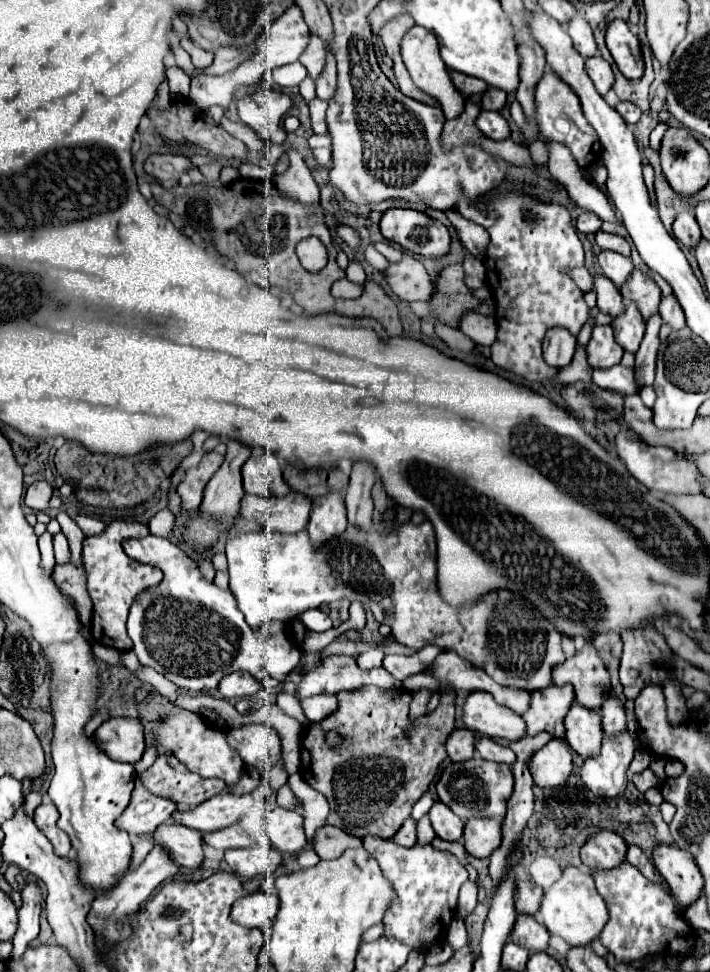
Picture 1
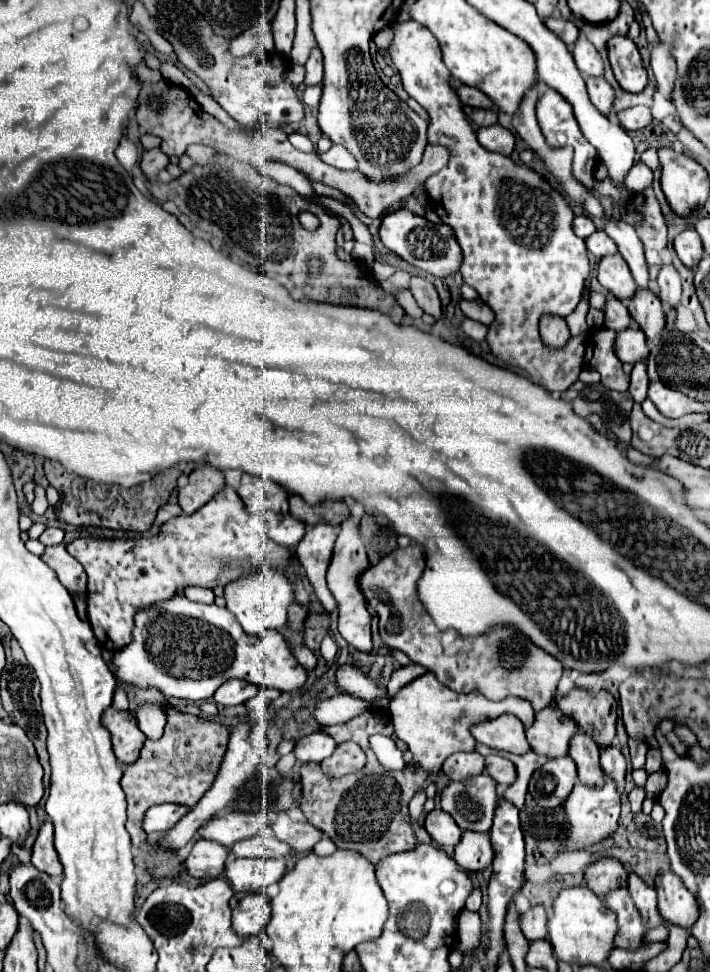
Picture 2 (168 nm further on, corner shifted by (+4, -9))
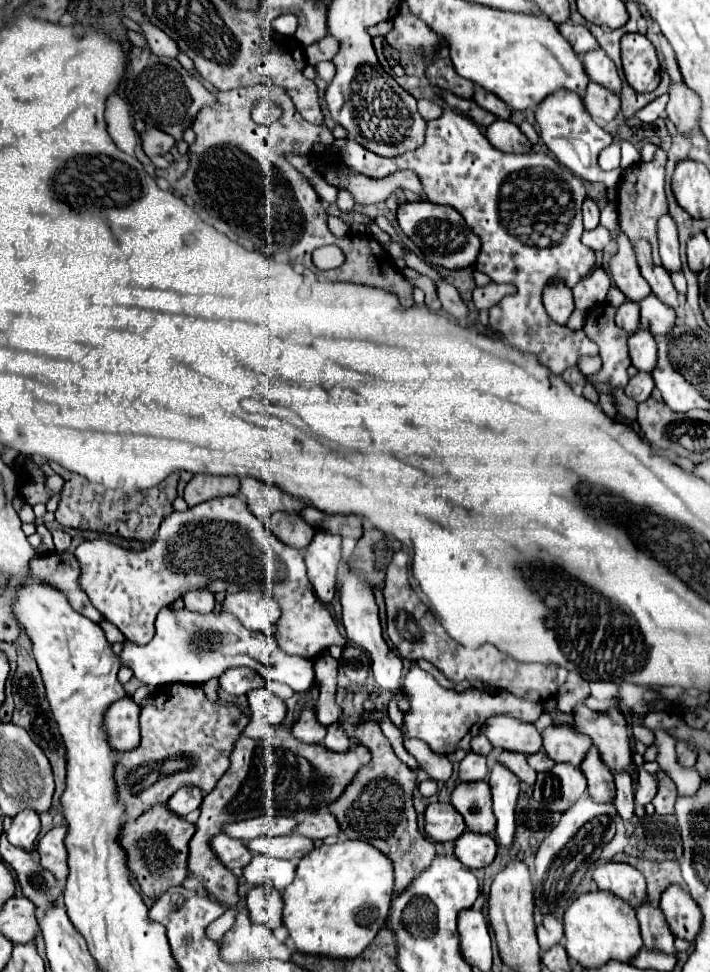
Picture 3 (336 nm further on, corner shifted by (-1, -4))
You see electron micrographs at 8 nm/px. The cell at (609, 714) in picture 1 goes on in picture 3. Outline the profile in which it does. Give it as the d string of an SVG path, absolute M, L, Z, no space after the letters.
M615 776L617 796L615 796L615 808L617 814L623 820L631 820L635 816L635 802L633 802L633 788L631 788L631 776Z

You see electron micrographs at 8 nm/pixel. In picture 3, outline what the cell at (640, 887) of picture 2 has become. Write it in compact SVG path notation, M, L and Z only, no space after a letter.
M647 902L641 908L637 908L637 920L641 924L643 942L649 950L659 950L665 954L675 952L675 946L673 946L675 936L671 934L661 908L651 908Z

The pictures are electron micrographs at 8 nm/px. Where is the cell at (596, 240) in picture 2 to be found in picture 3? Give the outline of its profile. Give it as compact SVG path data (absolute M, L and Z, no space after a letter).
M597 226L595 230L589 230L589 232L585 230L583 236L581 236L581 242L585 246L593 248L593 252L601 252L601 250L605 250L611 244L611 234L609 234L607 228Z

